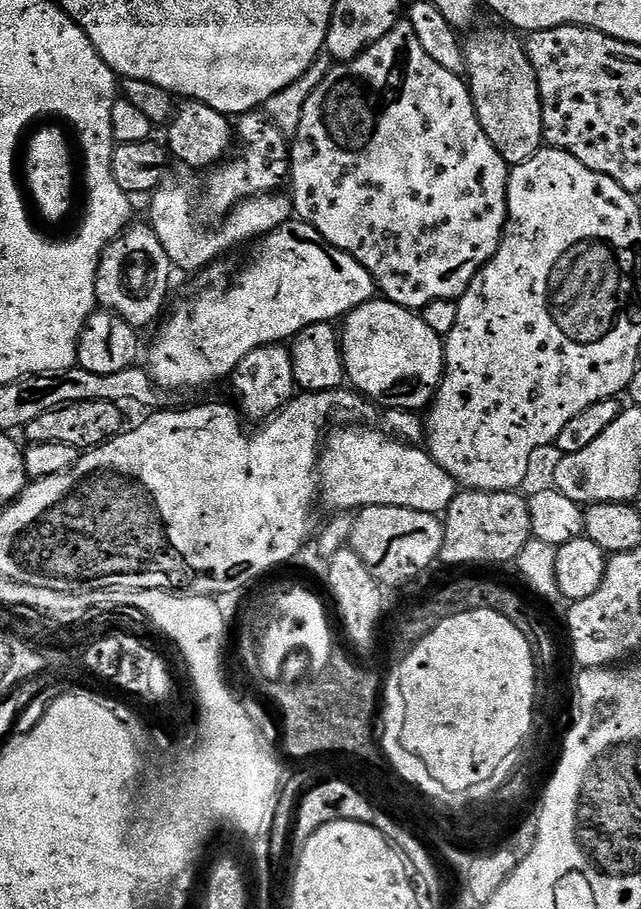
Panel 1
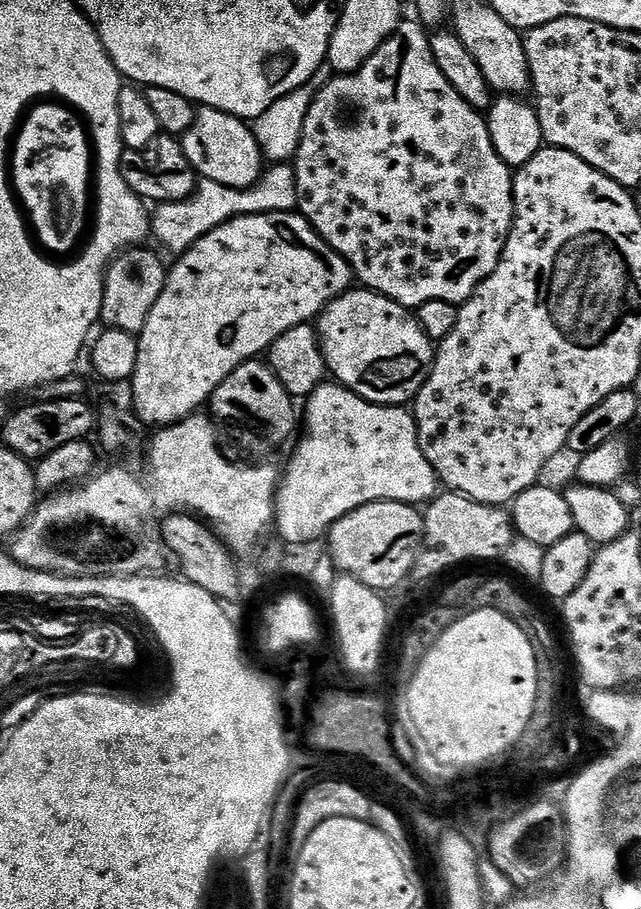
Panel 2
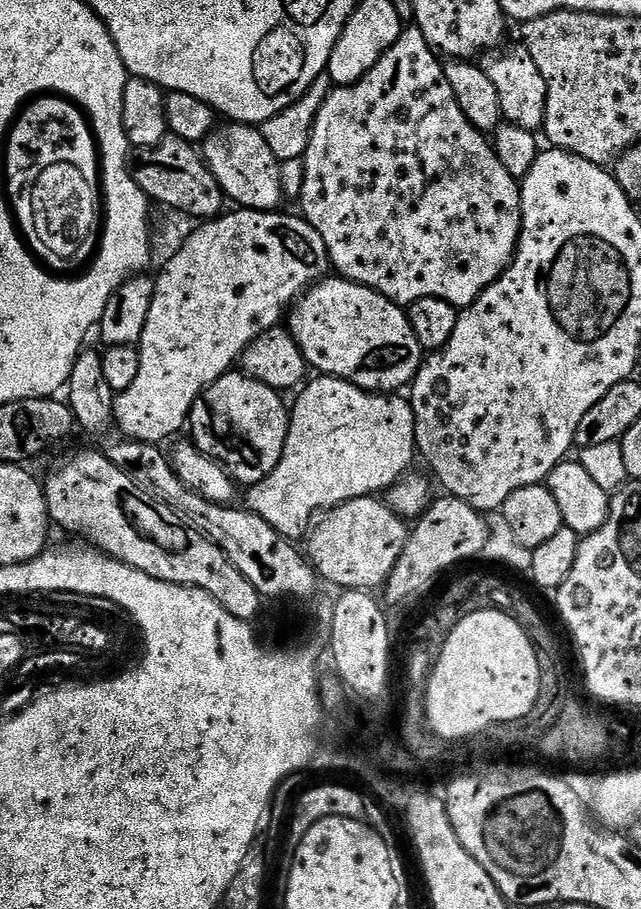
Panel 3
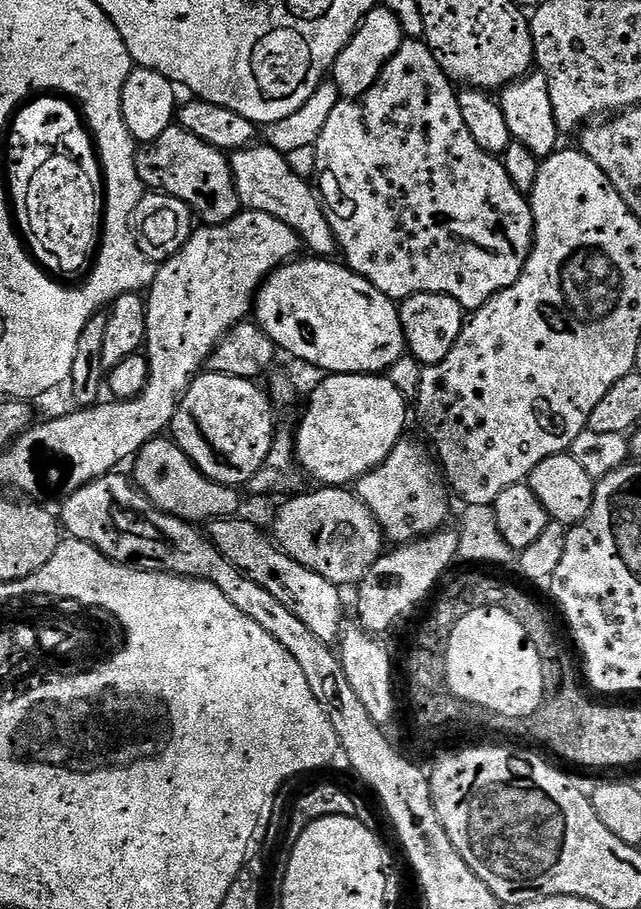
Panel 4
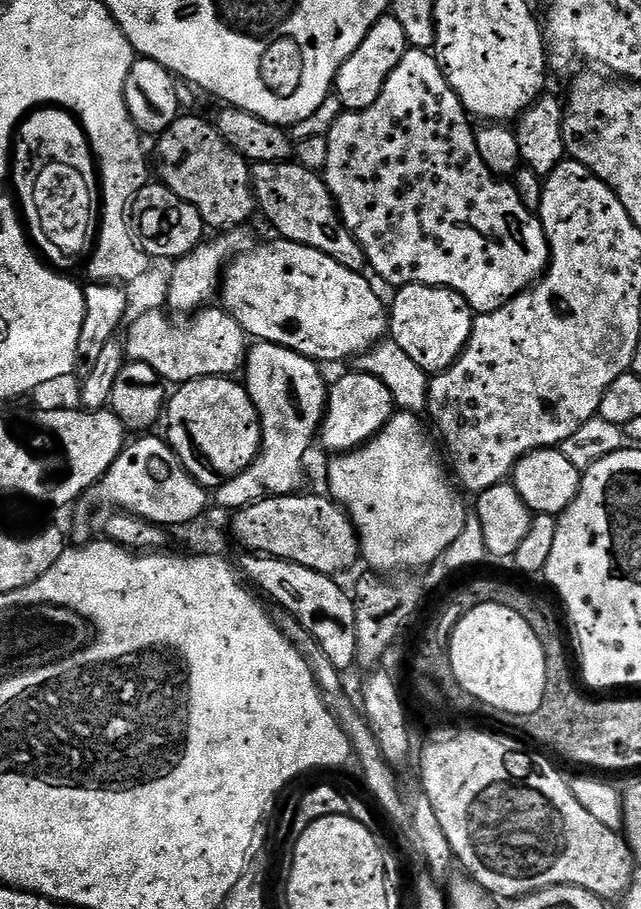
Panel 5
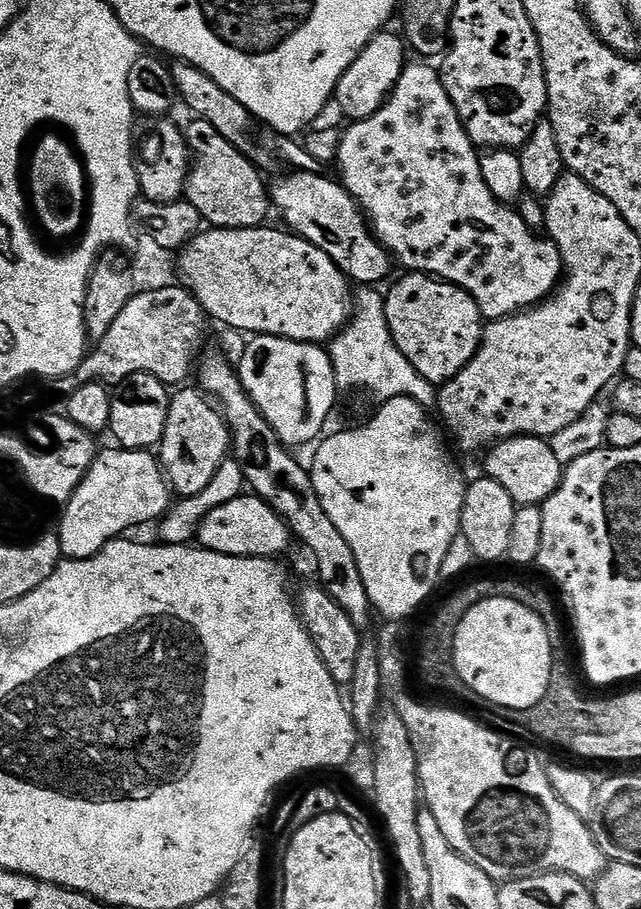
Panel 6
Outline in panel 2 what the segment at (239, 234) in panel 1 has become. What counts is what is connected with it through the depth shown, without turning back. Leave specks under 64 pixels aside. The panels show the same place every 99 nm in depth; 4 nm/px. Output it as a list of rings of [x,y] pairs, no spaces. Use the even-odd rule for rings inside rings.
[[[291,163],[273,164],[261,175],[260,181],[249,188],[237,191],[222,186],[222,182],[201,179],[197,183],[196,191],[184,200],[171,200],[169,204],[157,203],[156,213],[152,216],[152,232],[161,244],[161,249],[169,248],[172,254],[179,254],[190,250],[200,238],[230,222],[238,213],[249,216],[267,212],[294,212],[297,211],[297,202],[298,178],[295,167]]]

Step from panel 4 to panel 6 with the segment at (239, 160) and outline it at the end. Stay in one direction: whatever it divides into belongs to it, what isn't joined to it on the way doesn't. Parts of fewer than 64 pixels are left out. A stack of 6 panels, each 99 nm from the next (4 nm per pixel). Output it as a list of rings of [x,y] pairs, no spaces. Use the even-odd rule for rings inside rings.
[[[293,171],[270,188],[270,200],[295,235],[318,246],[341,268],[356,286],[380,286],[391,274],[394,261],[378,241],[356,199],[346,191],[339,179],[327,180],[327,175]]]

